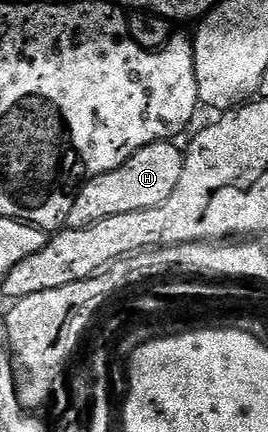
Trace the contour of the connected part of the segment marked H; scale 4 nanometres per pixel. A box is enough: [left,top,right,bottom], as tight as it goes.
[67,141,184,229]

